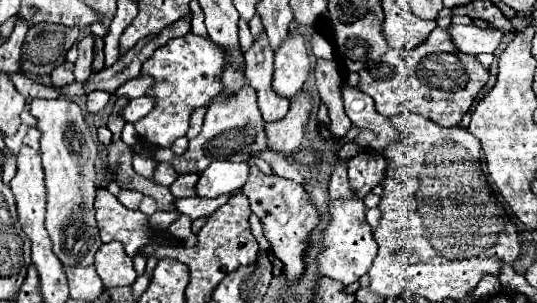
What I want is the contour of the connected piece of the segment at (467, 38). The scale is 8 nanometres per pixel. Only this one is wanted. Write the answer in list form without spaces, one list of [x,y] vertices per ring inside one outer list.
[[[451,24],[447,28],[447,32],[451,34],[451,42],[455,44],[455,48],[459,52],[465,54],[479,54],[479,52],[495,52],[503,32],[495,30],[495,28],[477,28],[475,24],[471,26],[457,26]]]

